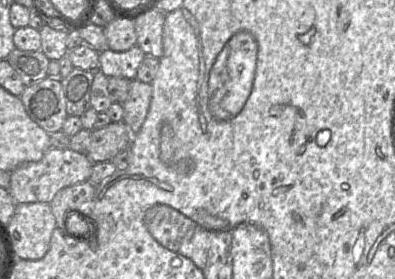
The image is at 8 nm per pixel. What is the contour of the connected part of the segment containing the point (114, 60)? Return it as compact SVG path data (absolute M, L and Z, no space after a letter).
M137 45L121 52L107 49L99 52L99 69L107 77L137 79L137 69L144 57L145 53Z

